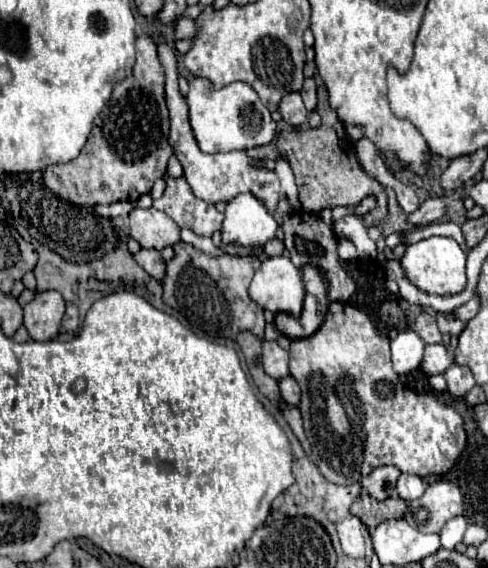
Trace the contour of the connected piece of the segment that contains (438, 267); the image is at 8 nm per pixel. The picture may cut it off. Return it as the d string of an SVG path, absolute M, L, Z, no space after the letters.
M429 237L405 247L405 255L401 257L401 267L405 277L425 293L431 295L455 295L463 291L465 277L465 251L451 237Z

